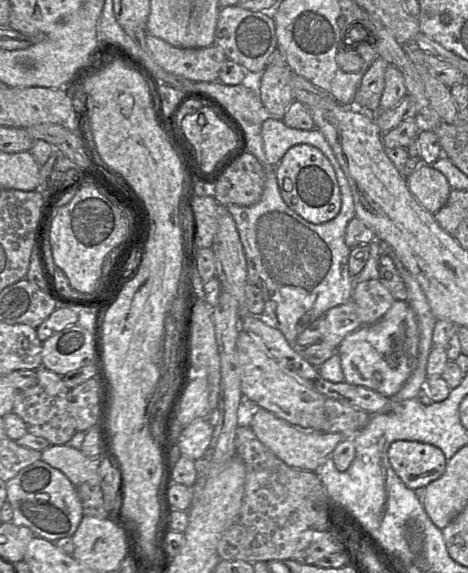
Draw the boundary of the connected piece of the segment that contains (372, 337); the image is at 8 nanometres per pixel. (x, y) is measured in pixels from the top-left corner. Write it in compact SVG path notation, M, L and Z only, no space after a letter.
M395 300L380 320L371 325L362 325L347 335L337 348L345 382L372 389L385 397L393 397L417 365L419 335L411 306L407 301Z

